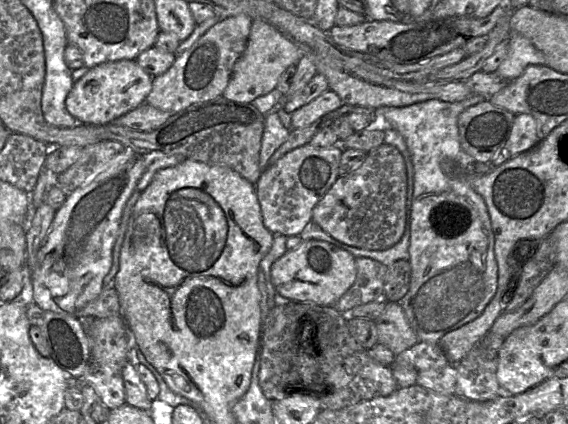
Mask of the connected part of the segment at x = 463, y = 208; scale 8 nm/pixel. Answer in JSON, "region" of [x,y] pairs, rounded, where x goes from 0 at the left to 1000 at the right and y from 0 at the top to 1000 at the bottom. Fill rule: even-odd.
{"region":[[[833,222],[801,243],[752,236],[715,252],[673,252],[662,257],[671,292],[701,311],[722,358],[729,396],[729,450],[725,465],[720,620],[724,627],[722,677],[701,712],[715,752],[732,785],[738,807],[771,811],[787,785],[843,748],[871,696],[877,677],[877,625],[871,608],[871,559],[857,483],[852,469],[819,429],[787,415],[778,401],[778,380],[790,375],[812,396],[838,410],[859,410],[873,396],[864,382],[842,384],[822,363],[808,330],[806,274],[822,255],[856,236]]]}

